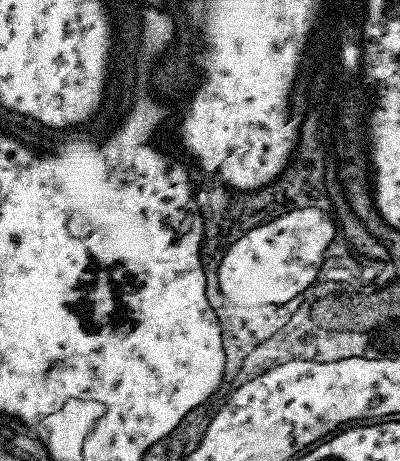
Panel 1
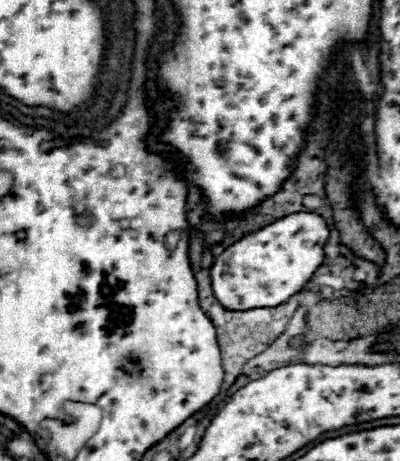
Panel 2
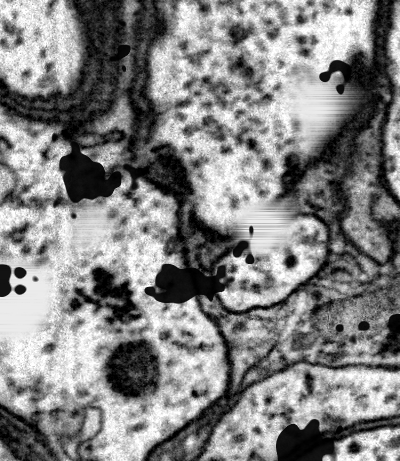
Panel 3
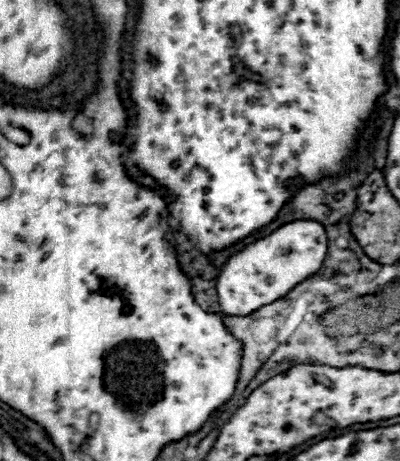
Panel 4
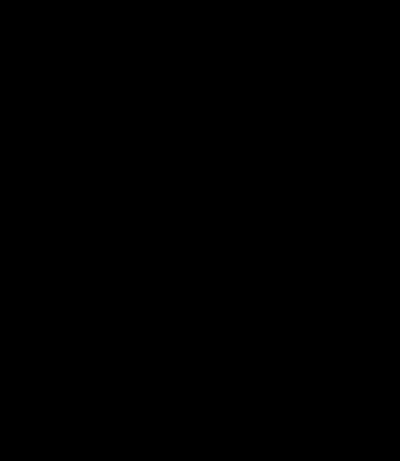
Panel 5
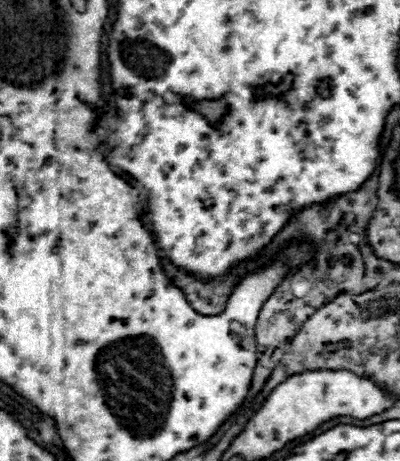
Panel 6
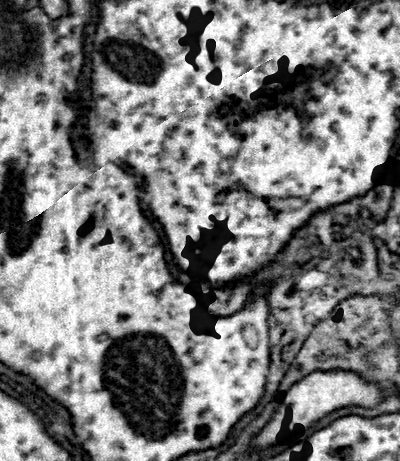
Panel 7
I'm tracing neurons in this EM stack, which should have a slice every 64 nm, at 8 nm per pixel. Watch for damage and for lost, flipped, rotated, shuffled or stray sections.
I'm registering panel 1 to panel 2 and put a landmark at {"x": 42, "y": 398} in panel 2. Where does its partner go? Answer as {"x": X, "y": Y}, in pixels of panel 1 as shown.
{"x": 50, "y": 393}

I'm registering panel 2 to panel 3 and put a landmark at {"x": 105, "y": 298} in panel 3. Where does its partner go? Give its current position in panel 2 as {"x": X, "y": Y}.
{"x": 105, "y": 298}

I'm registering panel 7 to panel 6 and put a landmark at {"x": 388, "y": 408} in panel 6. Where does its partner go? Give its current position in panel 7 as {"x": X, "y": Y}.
{"x": 397, "y": 403}

